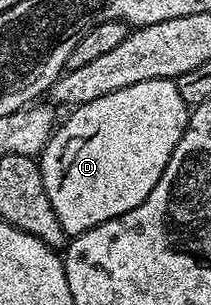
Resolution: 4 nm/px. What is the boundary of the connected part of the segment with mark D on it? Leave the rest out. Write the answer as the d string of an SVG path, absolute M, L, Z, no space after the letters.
M147 80L146 82L134 82L134 86L126 86L126 90L114 90L114 94L102 94L102 98L94 98L94 102L75 105L69 112L72 113L65 120L63 117L62 123L48 139L47 146L38 157L38 163L42 182L46 186L46 194L50 194L50 206L54 206L54 214L58 214L58 222L62 222L64 233L73 237L86 230L94 230L94 226L102 226L102 222L110 222L114 218L134 210L150 194L150 190L154 190L154 186L158 186L158 178L162 178L162 174L170 162L170 154L174 150L174 146L178 146L178 138L182 138L188 125L190 105L182 98L182 94L178 94L175 80Z

